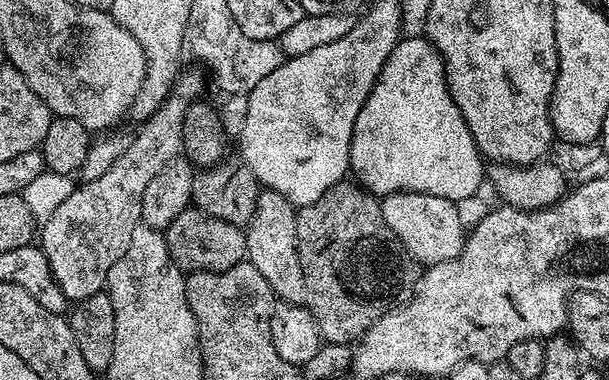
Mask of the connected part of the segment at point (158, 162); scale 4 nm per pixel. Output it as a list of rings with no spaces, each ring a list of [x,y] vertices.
[[[184,71],[175,81],[175,87],[172,88],[171,95],[164,100],[163,105],[138,127],[140,128],[139,133],[134,133],[131,145],[127,147],[125,154],[121,154],[121,158],[117,158],[117,162],[113,162],[113,166],[109,166],[109,170],[105,170],[105,174],[101,174],[101,178],[75,186],[57,210],[49,215],[47,220],[42,221],[41,240],[43,236],[43,241],[41,241],[41,247],[49,262],[49,270],[57,282],[57,286],[61,286],[68,301],[78,302],[104,291],[107,288],[109,270],[113,270],[117,258],[121,258],[121,254],[125,254],[125,250],[129,250],[129,238],[133,238],[133,230],[139,227],[143,218],[141,194],[145,194],[145,186],[149,186],[149,181],[163,167],[169,166],[171,160],[180,155],[180,132],[186,108],[204,95],[204,73],[199,72]]]

